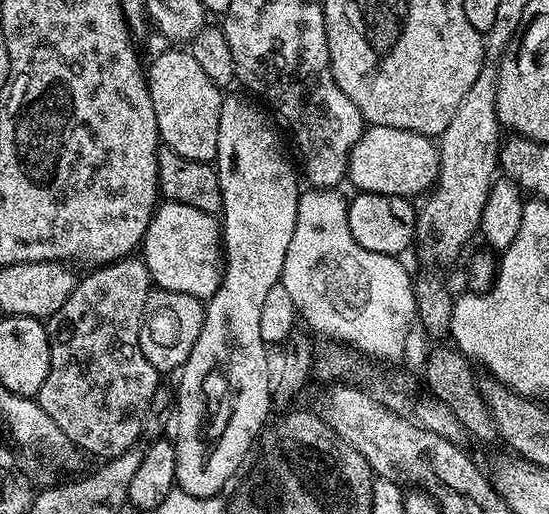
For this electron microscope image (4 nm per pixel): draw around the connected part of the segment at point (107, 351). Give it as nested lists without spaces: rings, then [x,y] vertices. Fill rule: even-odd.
[[[143,258],[118,259],[95,269],[97,271],[90,272],[85,279],[83,276],[77,282],[74,293],[66,297],[66,305],[47,320],[49,372],[42,383],[38,402],[73,445],[97,455],[97,460],[107,461],[141,442],[140,434],[144,431],[148,410],[153,410],[162,375],[154,369],[154,365],[150,365],[150,361],[146,361],[146,353],[142,353],[140,344],[140,326],[144,320],[148,292],[154,287]]]

